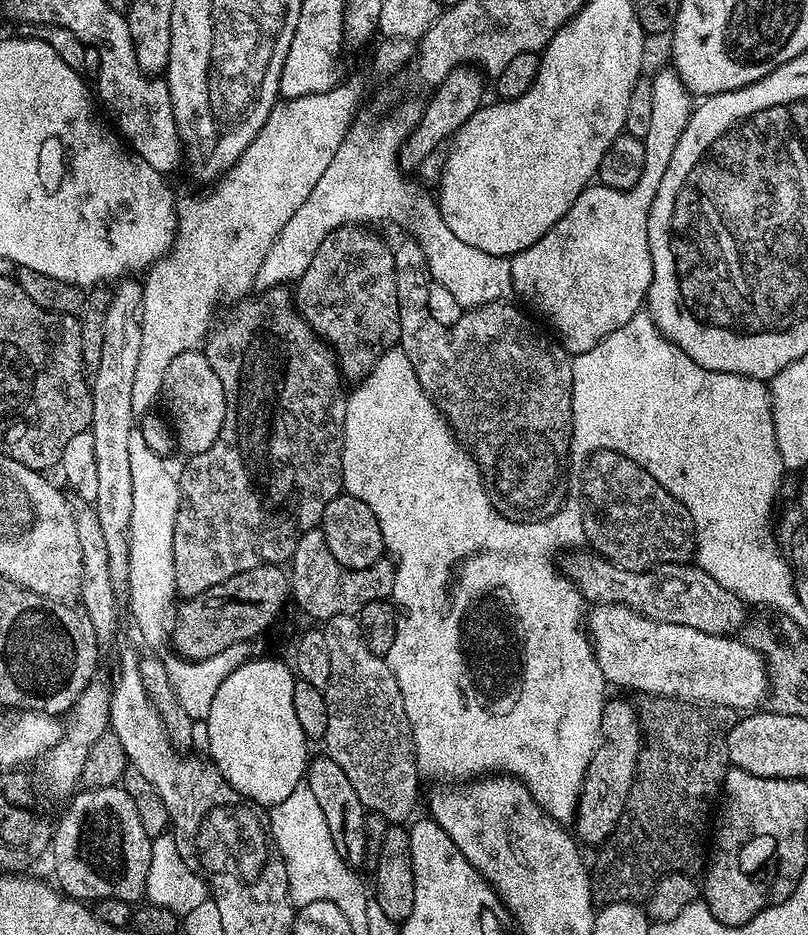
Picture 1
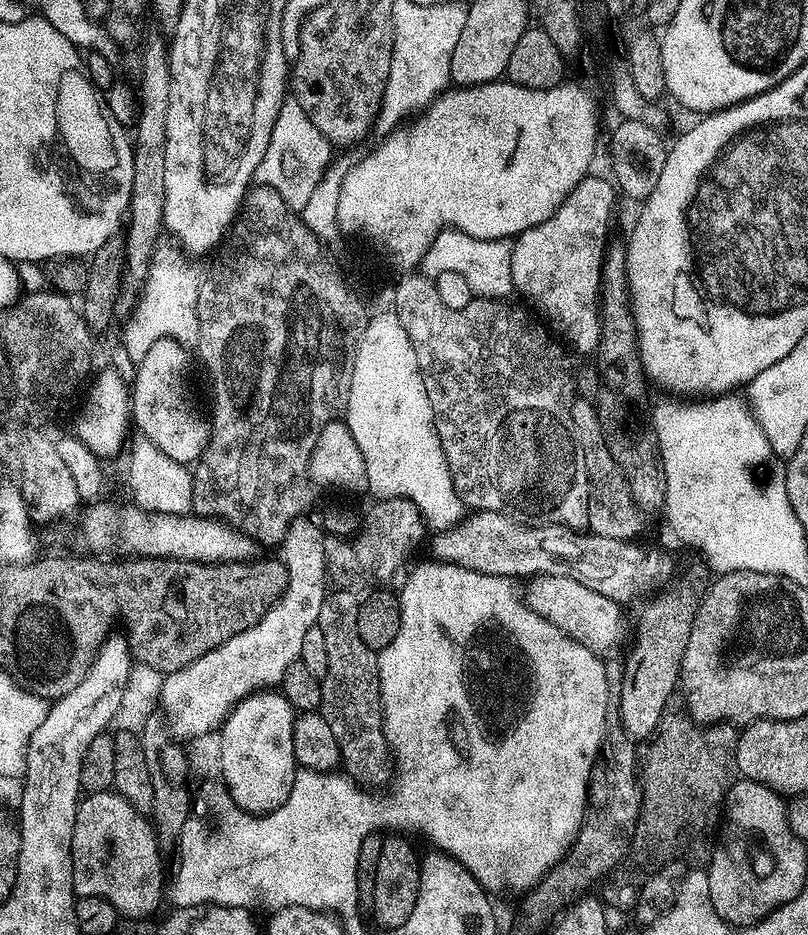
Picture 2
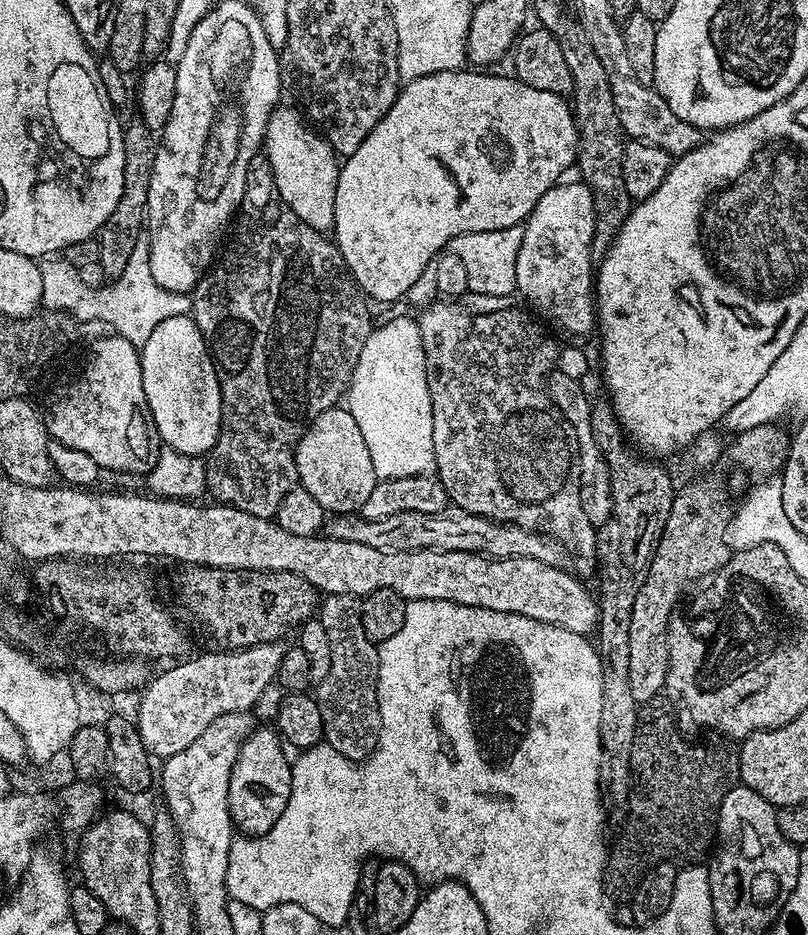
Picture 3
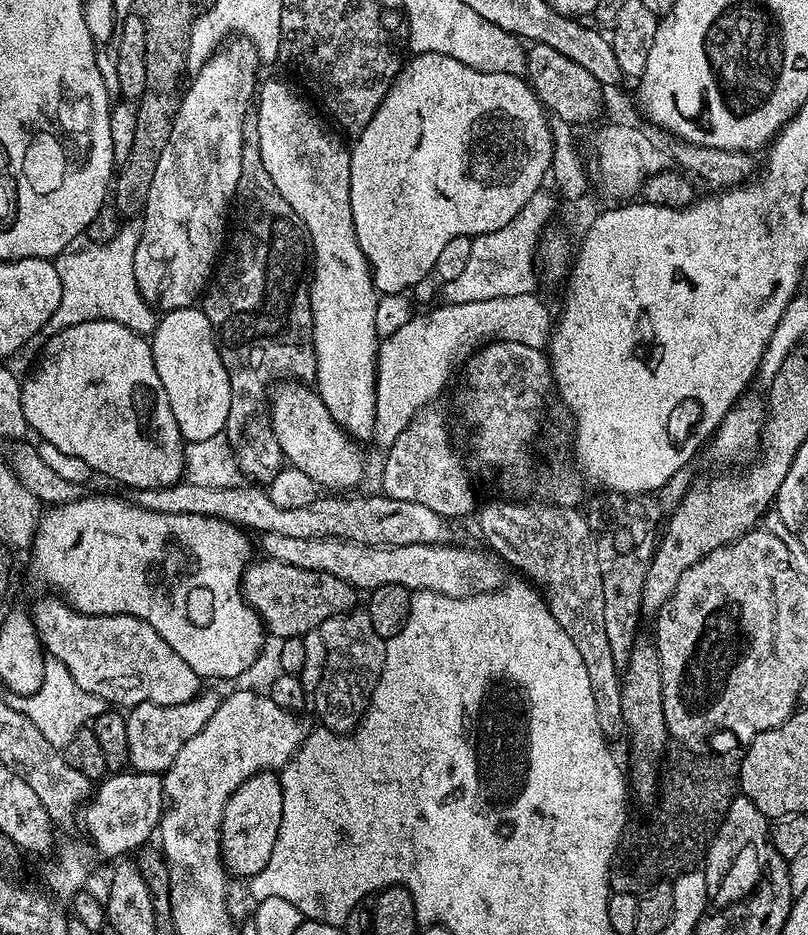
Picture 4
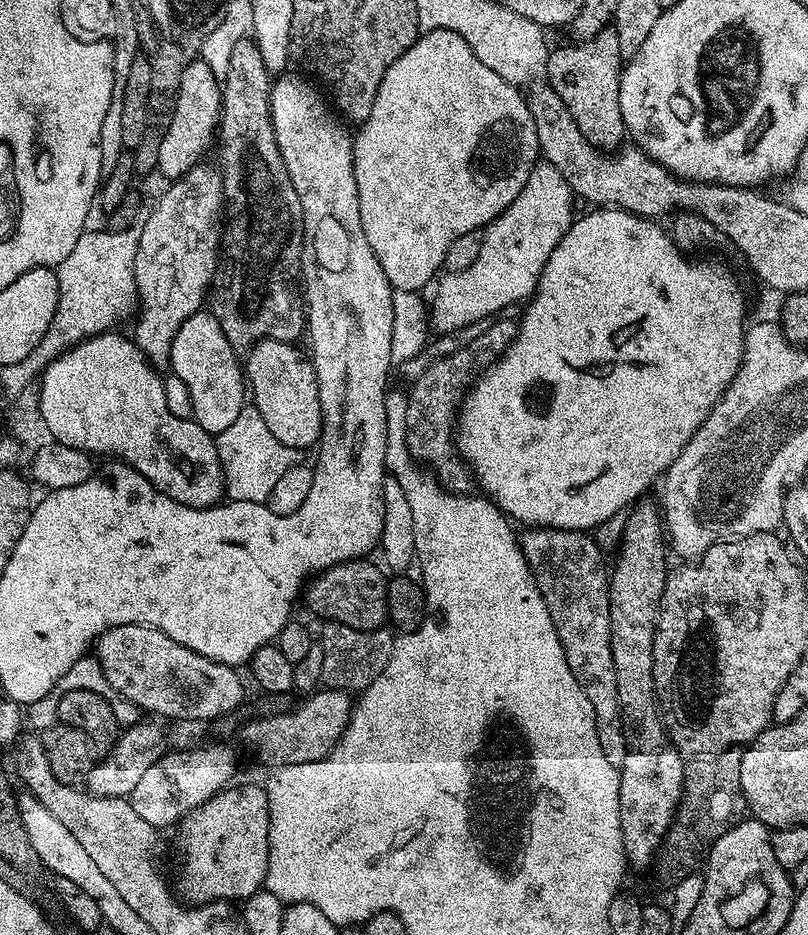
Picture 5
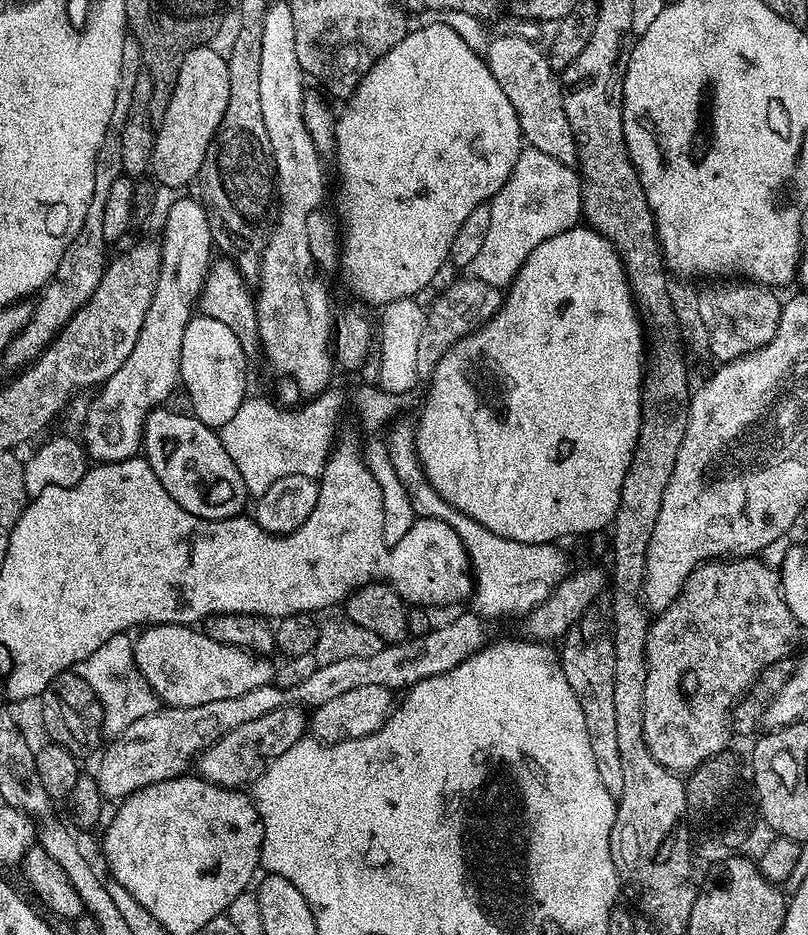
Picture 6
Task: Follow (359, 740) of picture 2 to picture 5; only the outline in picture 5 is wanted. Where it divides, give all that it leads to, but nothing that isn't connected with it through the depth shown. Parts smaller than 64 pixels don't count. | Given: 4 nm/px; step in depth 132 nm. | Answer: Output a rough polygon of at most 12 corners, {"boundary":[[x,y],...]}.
{"boundary":[[335,622],[318,632],[320,684],[363,692],[390,662],[393,633]]}

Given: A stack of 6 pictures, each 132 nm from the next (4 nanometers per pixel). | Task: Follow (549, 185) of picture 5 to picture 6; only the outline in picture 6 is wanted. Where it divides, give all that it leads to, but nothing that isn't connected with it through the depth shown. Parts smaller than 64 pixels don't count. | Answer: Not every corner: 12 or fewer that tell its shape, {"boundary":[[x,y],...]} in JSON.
{"boundary":[[531,146],[488,204],[471,275],[507,289],[581,223],[573,165]]}

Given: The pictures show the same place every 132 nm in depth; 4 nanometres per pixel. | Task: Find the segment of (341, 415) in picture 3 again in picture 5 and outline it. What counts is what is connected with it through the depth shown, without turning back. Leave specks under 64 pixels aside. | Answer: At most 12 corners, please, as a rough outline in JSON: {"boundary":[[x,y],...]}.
{"boundary":[[287,340],[246,352],[251,403],[303,450],[322,430],[311,359]]}

